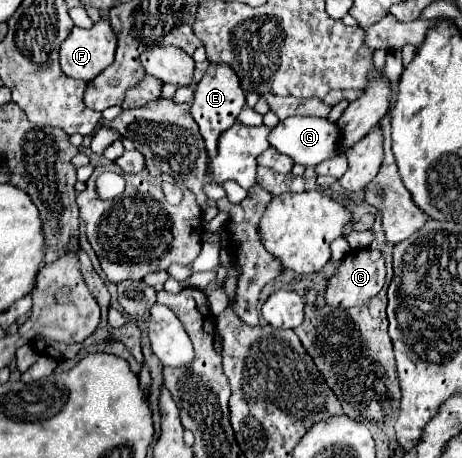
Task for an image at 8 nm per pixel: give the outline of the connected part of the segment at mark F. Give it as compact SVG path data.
M107 21L95 23L91 29L73 27L61 45L61 69L73 79L93 81L113 63L117 37Z

